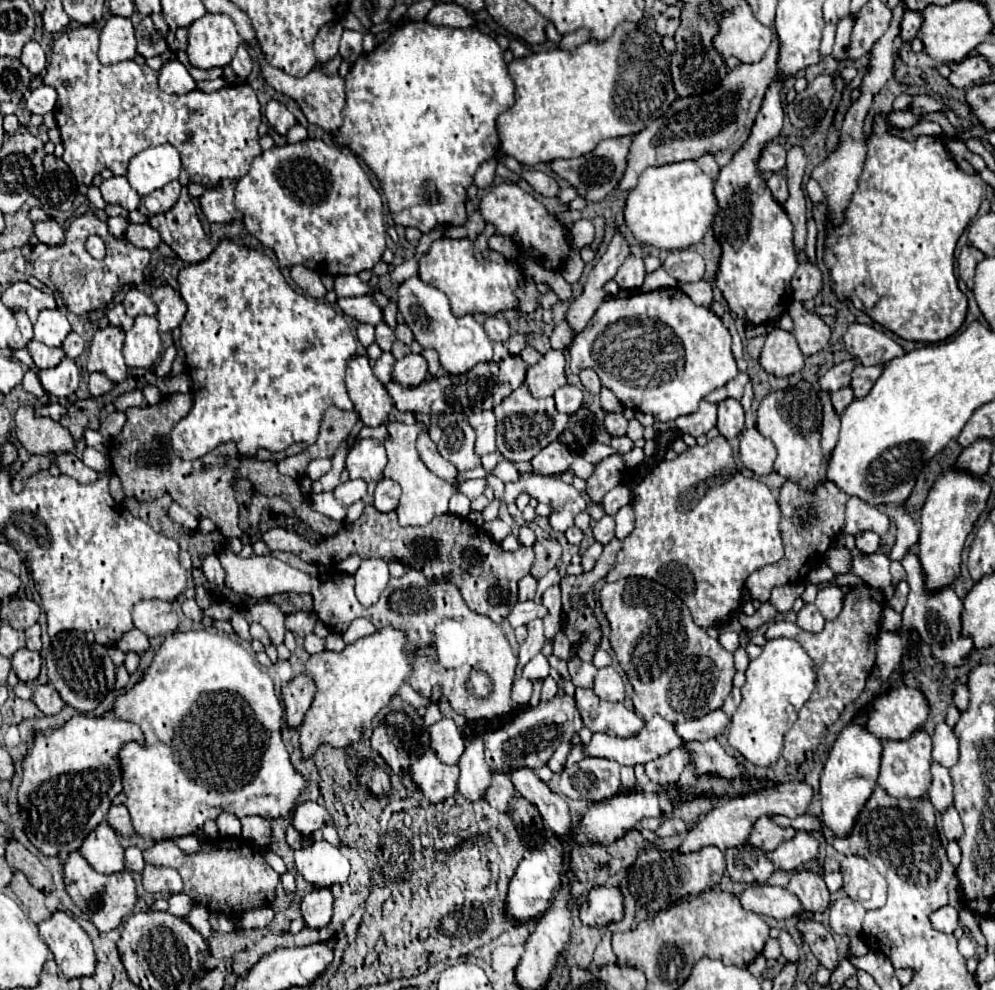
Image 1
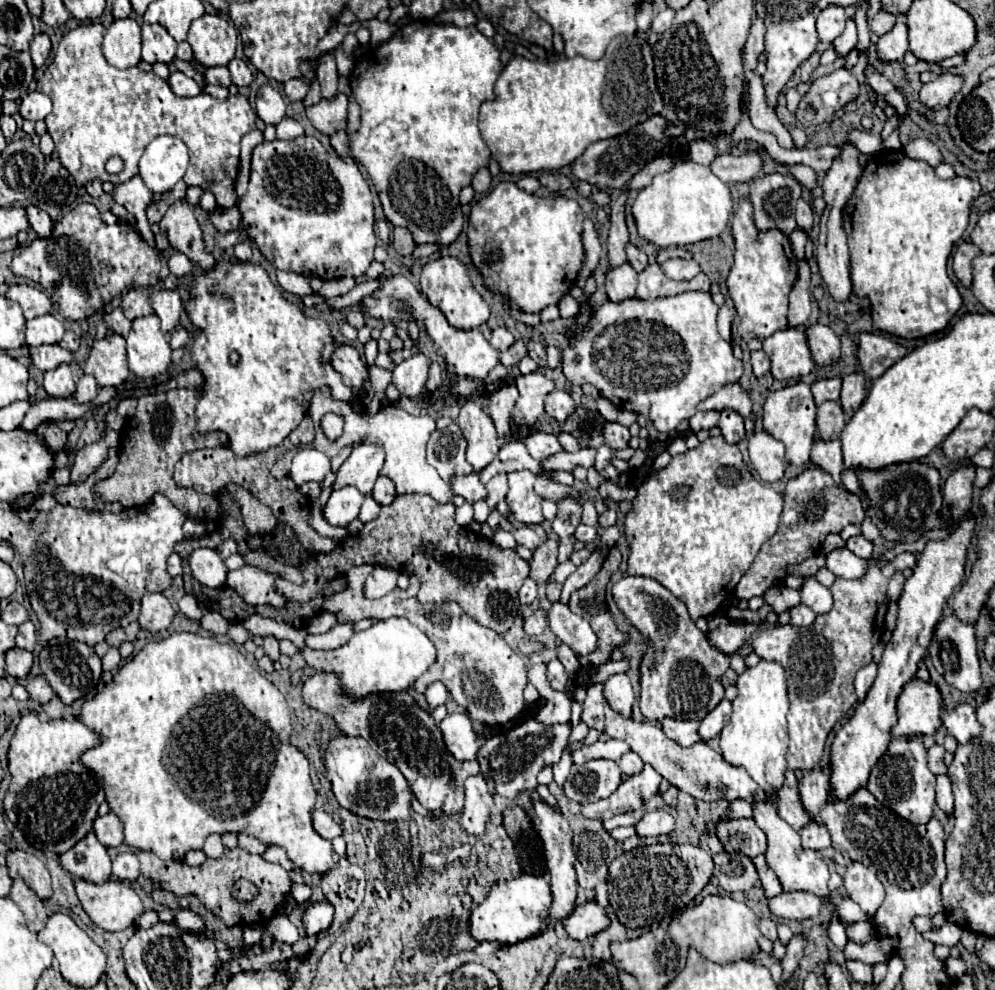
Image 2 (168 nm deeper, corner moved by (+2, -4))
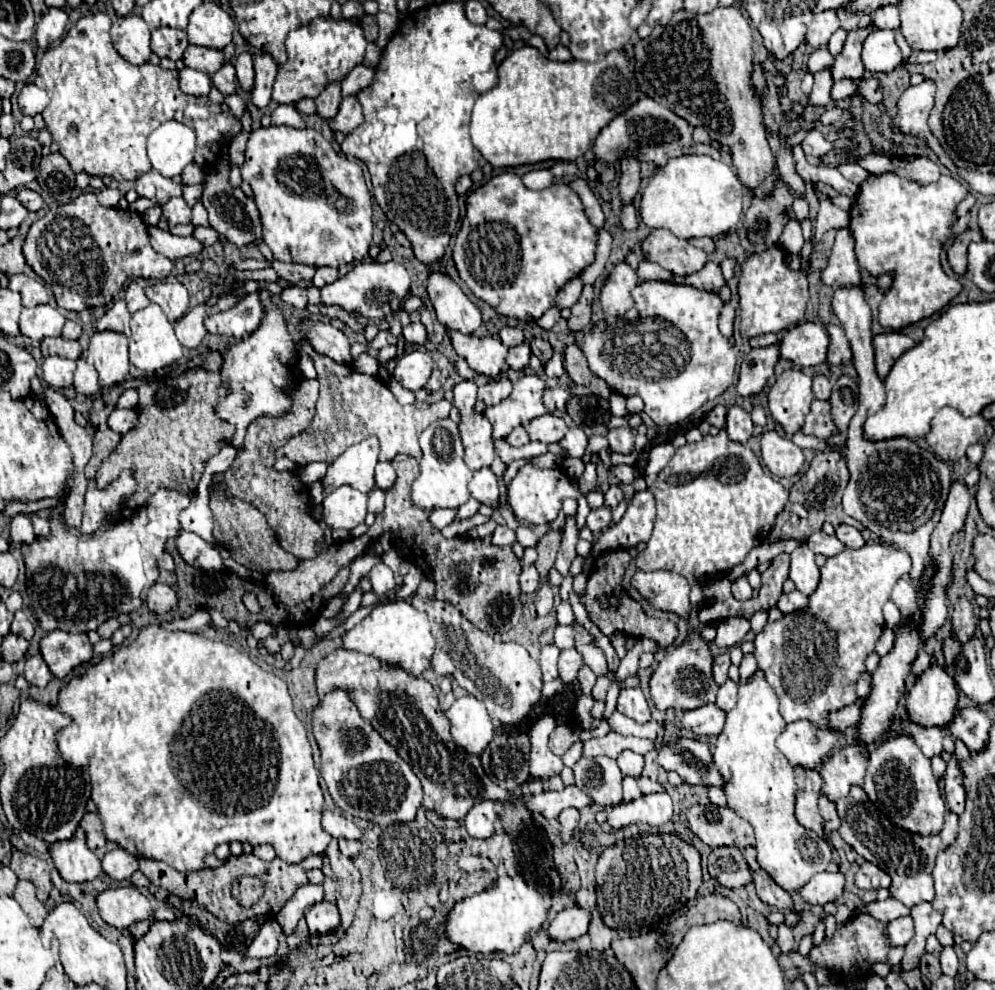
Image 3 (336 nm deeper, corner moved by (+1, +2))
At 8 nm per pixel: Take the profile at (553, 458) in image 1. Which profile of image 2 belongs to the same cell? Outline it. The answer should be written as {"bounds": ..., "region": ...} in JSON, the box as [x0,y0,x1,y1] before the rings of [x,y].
{"bounds":[526,432,562,462],"region":[[[536,432],[534,436],[528,436],[526,448],[528,448],[530,456],[538,462],[542,462],[542,460],[546,460],[562,450],[558,438],[554,434],[544,434],[544,432]]]}

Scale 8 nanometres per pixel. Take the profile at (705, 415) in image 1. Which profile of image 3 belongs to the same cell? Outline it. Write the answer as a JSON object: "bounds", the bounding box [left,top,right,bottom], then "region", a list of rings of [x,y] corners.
{"bounds":[705,406,727,428],"region":[[[715,406],[711,412],[707,412],[705,420],[707,420],[711,426],[715,426],[715,428],[723,428],[725,422],[727,422],[725,416],[727,416],[727,408],[725,408],[725,406]]]}

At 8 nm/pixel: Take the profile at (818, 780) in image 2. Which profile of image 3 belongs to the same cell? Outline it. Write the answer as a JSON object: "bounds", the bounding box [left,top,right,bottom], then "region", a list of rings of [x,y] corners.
{"bounds":[819,744,869,800],"region":[[[849,744],[829,756],[819,768],[823,776],[823,794],[829,800],[845,798],[851,786],[863,786],[865,770],[869,764],[869,752],[863,744]]]}

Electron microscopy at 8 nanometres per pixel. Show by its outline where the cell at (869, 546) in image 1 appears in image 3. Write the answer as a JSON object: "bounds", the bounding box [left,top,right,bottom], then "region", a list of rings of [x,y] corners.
{"bounds":[835,524,865,548],"region":[[[841,524],[835,528],[835,536],[847,546],[847,548],[861,548],[865,542],[863,542],[863,536],[857,528],[853,526],[847,526],[847,524]]]}

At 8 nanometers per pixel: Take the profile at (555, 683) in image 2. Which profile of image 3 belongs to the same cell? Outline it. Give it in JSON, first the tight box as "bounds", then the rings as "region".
{"bounds":[559,648,585,684],"region":[[[569,648],[569,650],[563,650],[561,656],[559,656],[559,674],[561,678],[569,684],[577,678],[577,672],[579,668],[585,664],[585,660],[581,658],[581,654],[577,652],[577,648]]]}

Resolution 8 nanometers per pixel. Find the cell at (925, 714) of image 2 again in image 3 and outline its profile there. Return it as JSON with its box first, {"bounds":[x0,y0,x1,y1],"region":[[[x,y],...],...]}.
{"bounds":[905,664,957,728],"region":[[[931,664],[905,694],[905,710],[915,724],[945,728],[957,706],[957,684],[937,664]]]}

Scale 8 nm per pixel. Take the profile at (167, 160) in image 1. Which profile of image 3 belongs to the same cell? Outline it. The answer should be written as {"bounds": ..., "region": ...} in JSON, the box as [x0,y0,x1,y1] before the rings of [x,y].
{"bounds":[147,120,195,178],"region":[[[177,120],[163,122],[147,138],[147,154],[151,166],[167,178],[175,178],[193,162],[195,132],[191,126]]]}

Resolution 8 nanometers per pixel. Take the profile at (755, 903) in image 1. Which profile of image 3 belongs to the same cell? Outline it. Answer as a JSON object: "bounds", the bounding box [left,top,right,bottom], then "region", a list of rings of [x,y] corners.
{"bounds":[799,872,845,904],"region":[[[821,872],[815,874],[801,890],[799,894],[809,902],[809,904],[827,904],[835,902],[841,898],[845,886],[845,874],[843,872]]]}

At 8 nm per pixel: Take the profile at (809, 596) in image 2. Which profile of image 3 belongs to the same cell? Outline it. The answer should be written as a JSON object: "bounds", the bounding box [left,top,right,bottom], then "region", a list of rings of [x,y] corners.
{"bounds":[789,544,819,596],"region":[[[801,544],[791,552],[789,578],[795,582],[797,590],[803,592],[805,596],[813,594],[813,590],[817,588],[819,568],[815,564],[815,554],[807,548],[807,544]]]}

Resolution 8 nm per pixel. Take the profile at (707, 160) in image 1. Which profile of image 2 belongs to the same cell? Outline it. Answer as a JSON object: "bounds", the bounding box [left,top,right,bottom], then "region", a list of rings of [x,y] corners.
{"bounds":[690,140,716,166],"region":[[[698,140],[690,146],[690,158],[696,162],[696,164],[702,164],[702,166],[710,166],[712,160],[716,158],[716,150],[710,142],[704,142],[704,140]]]}

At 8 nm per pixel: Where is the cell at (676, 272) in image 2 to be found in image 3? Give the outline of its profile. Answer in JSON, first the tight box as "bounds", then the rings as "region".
{"bounds":[641,230,707,276],"region":[[[651,230],[641,242],[645,260],[657,262],[675,276],[689,276],[707,264],[707,252],[691,246],[687,240],[673,236],[669,230]]]}

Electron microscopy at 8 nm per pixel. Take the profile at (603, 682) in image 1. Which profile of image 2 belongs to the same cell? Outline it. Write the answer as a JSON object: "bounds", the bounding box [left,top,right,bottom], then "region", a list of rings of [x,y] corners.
{"bounds":[604,674,634,718],"region":[[[614,674],[604,682],[604,698],[608,700],[612,710],[622,714],[624,718],[630,718],[632,704],[634,704],[634,692],[632,692],[632,684],[626,674]]]}

